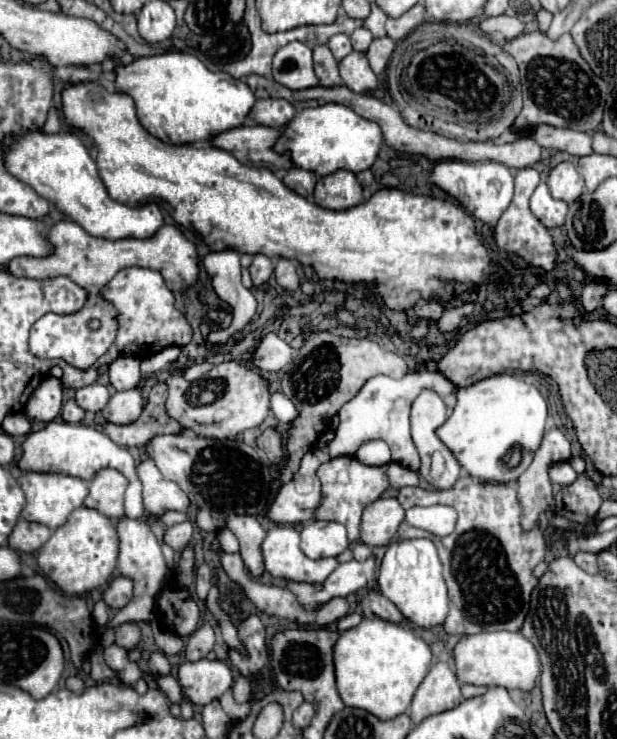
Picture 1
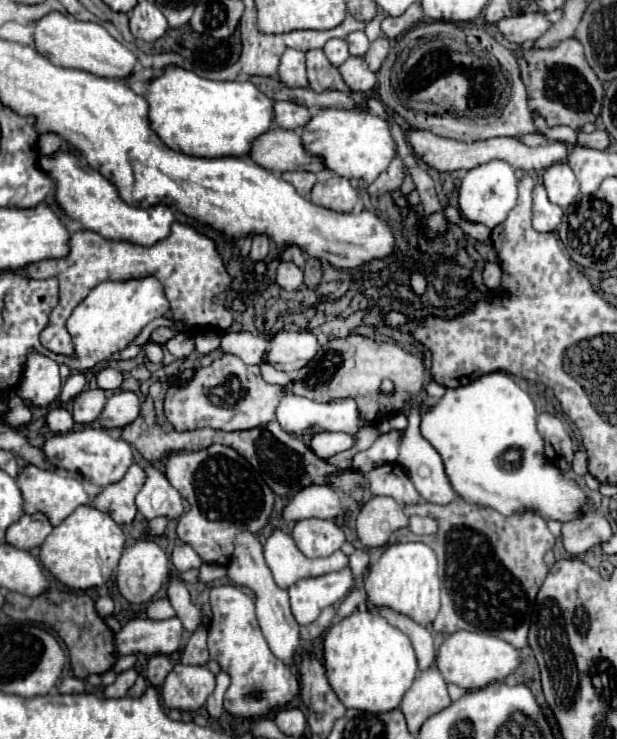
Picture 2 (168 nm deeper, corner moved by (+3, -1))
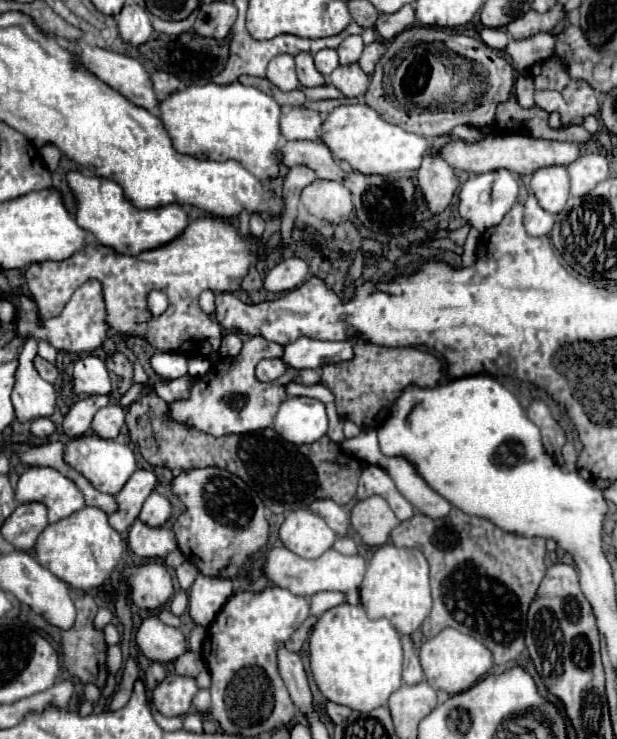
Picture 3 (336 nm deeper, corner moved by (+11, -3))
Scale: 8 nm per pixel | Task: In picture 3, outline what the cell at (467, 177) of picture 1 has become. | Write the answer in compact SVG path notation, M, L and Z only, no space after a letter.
M504 168L470 176L460 186L460 216L470 226L474 226L478 232L484 232L484 230L492 228L492 226L500 224L500 220L504 218L504 214L514 206L516 196L518 196L516 176L512 172L508 172L508 170L504 170Z

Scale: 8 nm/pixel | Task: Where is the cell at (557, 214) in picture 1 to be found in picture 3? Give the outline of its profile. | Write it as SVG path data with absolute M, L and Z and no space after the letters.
M534 194L528 196L528 200L524 204L524 226L530 236L548 236L552 230L554 218L556 218L554 214L540 208Z

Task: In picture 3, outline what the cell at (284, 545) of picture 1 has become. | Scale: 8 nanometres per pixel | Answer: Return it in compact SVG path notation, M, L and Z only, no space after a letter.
M278 546L278 548L268 550L268 554L266 554L264 576L268 578L268 582L272 586L288 588L290 592L296 592L300 596L312 596L312 594L322 592L322 590L336 590L336 592L346 592L348 604L356 604L360 600L356 592L358 592L358 586L362 582L364 568L366 568L366 562L362 556L344 556L344 554L336 552L334 548L330 548L328 552L324 552L316 560L306 560L306 558L296 556L288 548Z

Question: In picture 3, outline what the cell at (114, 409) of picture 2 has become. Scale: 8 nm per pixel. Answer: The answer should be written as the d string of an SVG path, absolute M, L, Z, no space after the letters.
M110 404L104 406L96 412L94 420L92 420L92 430L100 436L100 438L116 438L120 434L120 428L124 426L124 408L118 404Z

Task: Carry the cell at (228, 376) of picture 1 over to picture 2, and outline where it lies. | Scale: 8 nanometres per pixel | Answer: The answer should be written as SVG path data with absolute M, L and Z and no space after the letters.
M224 354L210 366L200 368L186 388L170 388L164 400L164 414L178 432L206 426L216 430L250 430L274 420L282 396L284 388L266 384L260 366L246 366L238 356Z

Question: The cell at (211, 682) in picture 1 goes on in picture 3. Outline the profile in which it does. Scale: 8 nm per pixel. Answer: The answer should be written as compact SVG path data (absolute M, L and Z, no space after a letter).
M168 674L152 692L152 704L162 716L182 716L190 710L198 684L190 676Z

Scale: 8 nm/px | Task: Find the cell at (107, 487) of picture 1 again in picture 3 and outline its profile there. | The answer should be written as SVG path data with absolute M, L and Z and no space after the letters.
M138 468L130 480L124 484L124 488L114 496L118 508L108 516L110 526L116 528L118 532L124 532L132 526L132 522L138 518L140 508L148 494L154 490L156 484L156 474L144 468Z

